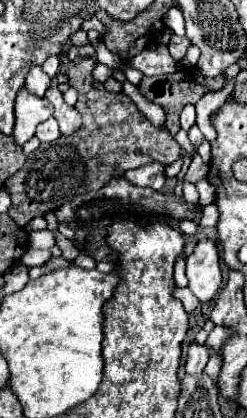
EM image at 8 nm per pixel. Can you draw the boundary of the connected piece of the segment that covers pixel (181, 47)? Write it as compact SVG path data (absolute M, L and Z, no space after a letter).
M172 35L170 43L168 43L168 49L170 49L170 55L172 55L172 59L174 59L174 61L180 61L180 59L186 55L188 47L190 47L188 37L178 37L178 35Z

